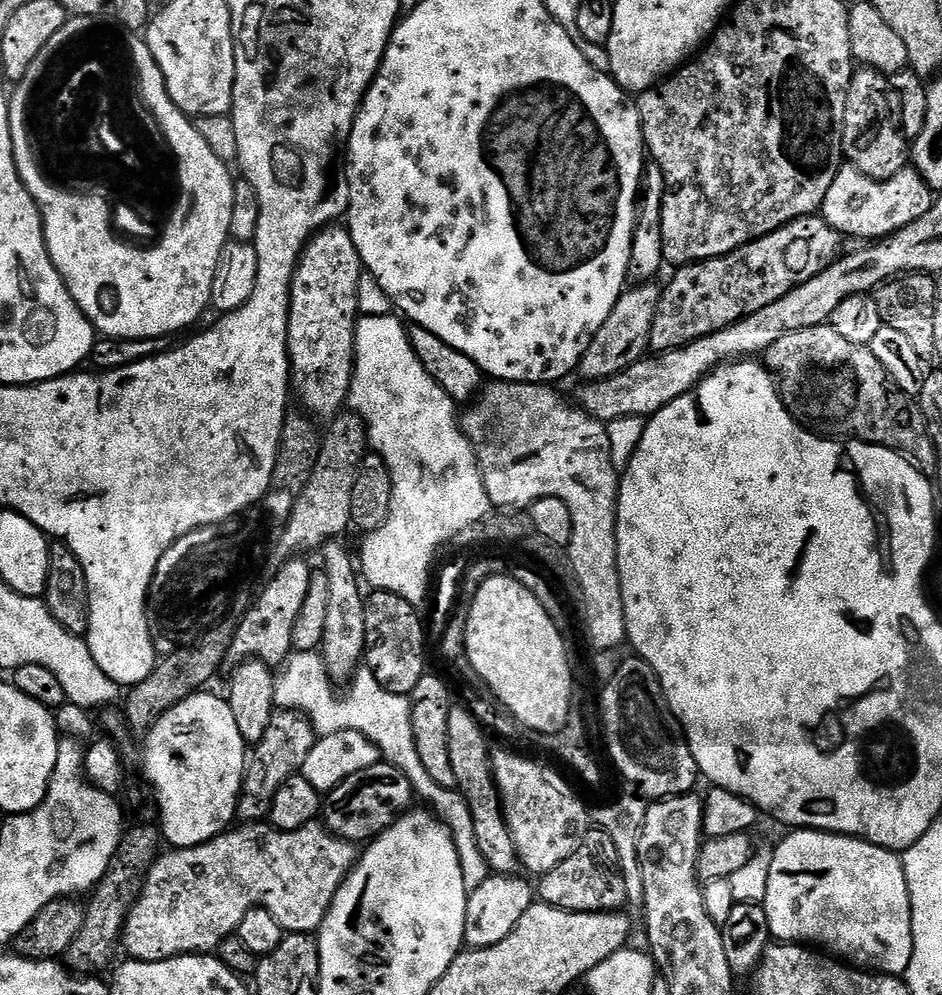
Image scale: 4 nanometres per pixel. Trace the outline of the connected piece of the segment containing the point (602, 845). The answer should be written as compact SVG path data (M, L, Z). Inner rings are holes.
M599 830L585 831L578 850L574 850L566 862L558 862L554 870L539 877L539 899L550 906L571 912L614 912L623 909L630 889L619 867L620 859L614 838Z

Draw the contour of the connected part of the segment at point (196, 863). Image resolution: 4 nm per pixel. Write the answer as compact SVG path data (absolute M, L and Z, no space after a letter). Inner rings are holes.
M248 822L237 832L225 830L213 840L207 840L204 844L199 844L193 848L178 848L175 850L161 851L152 867L148 869L148 878L144 889L140 892L140 897L132 908L128 911L128 921L124 923L124 935L122 937L122 948L128 951L127 955L133 960L145 960L146 962L158 962L159 960L169 960L175 956L190 956L193 954L212 954L219 949L220 944L227 936L233 935L237 926L246 918L246 914L251 908L261 908L270 914L274 914L274 922L284 928L285 933L306 932L315 933L319 929L320 923L326 918L326 914L334 900L334 894L340 889L340 884L348 877L357 859L358 848L351 840L344 840L340 836L334 835L324 827L323 823L313 822L302 826L293 832L283 832L273 828L268 822Z

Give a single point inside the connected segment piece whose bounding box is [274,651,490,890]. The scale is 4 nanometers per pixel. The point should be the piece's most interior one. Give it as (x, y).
(369, 709)

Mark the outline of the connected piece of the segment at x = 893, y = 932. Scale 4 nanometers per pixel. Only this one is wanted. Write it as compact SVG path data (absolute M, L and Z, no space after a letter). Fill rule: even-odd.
M796 830L791 833L780 845L775 845L772 861L770 862L770 882L766 882L766 898L763 905L766 910L766 922L771 939L786 944L803 944L815 946L849 965L861 970L871 970L877 974L903 977L910 966L912 957L912 907L910 906L910 894L906 886L906 874L901 857L897 853L879 848L876 844L869 844L866 840L842 836L831 832L819 830Z

